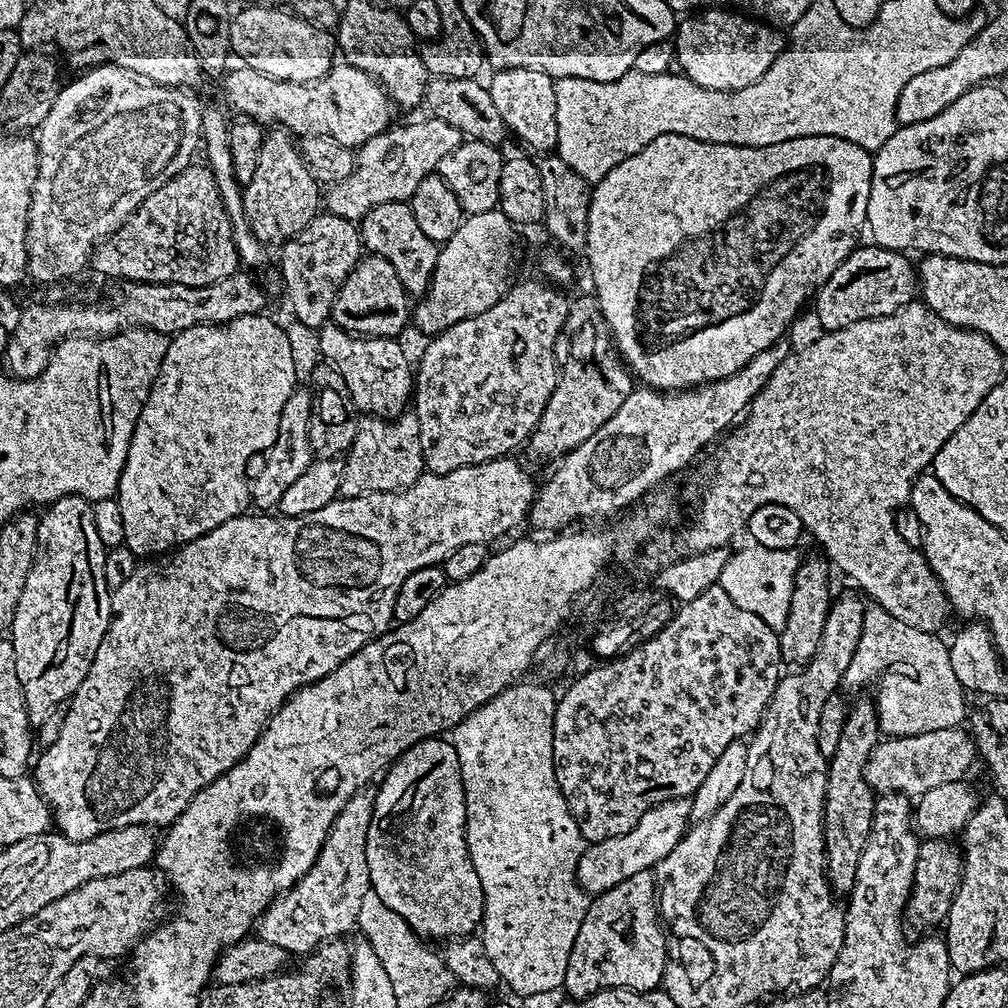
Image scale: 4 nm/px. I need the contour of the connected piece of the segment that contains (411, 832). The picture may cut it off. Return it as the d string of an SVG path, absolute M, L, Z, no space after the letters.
M436 738L421 744L399 768L396 780L394 776L382 797L376 827L372 829L372 879L386 902L402 914L416 943L425 952L438 954L442 948L475 941L472 939L476 935L477 939L488 926L490 898L486 880L482 878L468 837L468 794L462 783L464 759L455 743L443 744Z

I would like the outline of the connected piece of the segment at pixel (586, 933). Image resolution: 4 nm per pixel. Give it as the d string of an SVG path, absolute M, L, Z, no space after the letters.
M643 875L626 878L617 884L601 887L593 895L590 914L586 914L586 922L582 922L582 934L578 934L578 942L574 946L574 954L570 958L570 966L566 970L566 978L562 989L563 995L584 1004L626 988L634 988L637 992L650 992L659 989L662 984L666 951L656 941L656 936L647 928L648 915L654 912L654 893L651 883Z

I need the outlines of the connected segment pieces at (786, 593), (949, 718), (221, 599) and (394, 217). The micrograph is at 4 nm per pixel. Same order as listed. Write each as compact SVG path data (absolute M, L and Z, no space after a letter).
M748 550L745 556L738 555L728 565L722 577L722 591L738 610L746 610L746 614L754 614L762 626L766 626L778 638L786 627L790 607L790 596L794 564L783 552L765 552Z
M877 611L868 621L867 647L876 651L884 659L888 667L888 697L883 697L883 707L887 713L887 722L893 729L905 732L905 737L915 738L925 736L938 730L955 728L957 724L965 723L969 715L970 706L964 697L965 681L960 679L956 670L956 662L953 653L939 648L934 641L928 637L929 633L922 628L915 628L898 618L889 616L887 612Z
M463 472L460 476L454 478L446 478L445 480L437 480L435 478L425 478L421 480L418 486L405 494L405 496L382 496L370 500L356 500L353 504L337 502L329 504L326 508L319 508L313 512L302 512L299 514L287 514L288 516L280 516L281 514L240 514L236 519L232 520L224 528L219 528L217 532L213 532L204 537L203 540L195 541L191 546L185 547L183 550L177 550L171 554L165 554L159 558L149 559L147 562L141 563L140 569L134 574L134 578L125 588L119 589L116 598L116 620L112 624L110 634L106 638L106 642L100 651L100 657L96 659L94 670L90 674L90 678L86 682L86 686L75 697L76 705L70 714L70 722L66 722L66 730L62 730L62 738L58 738L58 742L47 745L41 751L40 758L36 762L36 767L32 770L30 777L36 792L42 798L44 809L48 813L53 831L57 836L61 836L64 840L69 840L71 844L92 844L95 840L99 840L109 834L136 834L145 828L148 832L160 834L168 824L174 822L174 818L182 810L191 798L204 784L215 779L217 775L229 763L236 760L238 756L252 743L257 732L268 721L268 716L278 707L281 700L293 687L306 683L311 680L322 678L326 674L330 674L334 670L338 670L350 659L354 654L358 654L358 650L362 650L367 644L372 643L378 636L384 635L386 632L391 632L397 627L398 621L398 597L401 595L402 589L407 585L409 579L418 574L422 574L431 568L443 568L444 564L449 561L453 554L459 549L464 549L467 545L477 545L479 543L487 545L495 536L500 536L508 527L517 523L518 517L522 512L522 504L516 501L516 496L508 488L503 488L500 484L495 484L489 477L491 475L481 474L479 472Z
M412 204L386 206L366 224L366 237L373 257L396 271L404 284L409 301L415 305L426 302L435 273L439 269L439 259L444 245L430 234L426 234L417 218L415 207Z

